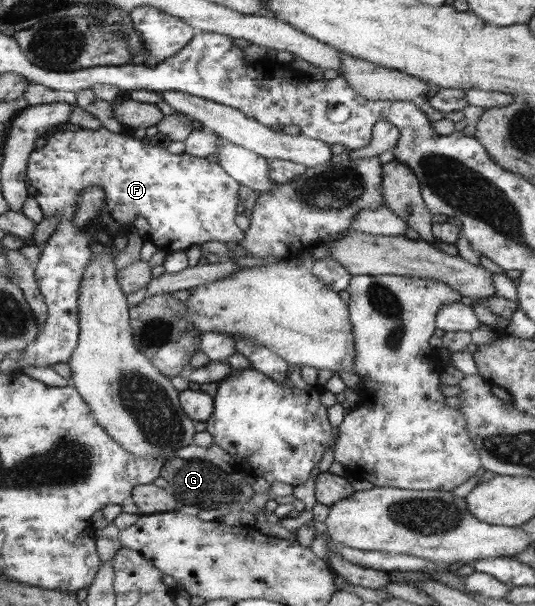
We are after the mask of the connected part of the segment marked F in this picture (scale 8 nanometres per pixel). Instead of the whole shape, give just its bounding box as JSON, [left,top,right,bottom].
[16,127,245,373]

